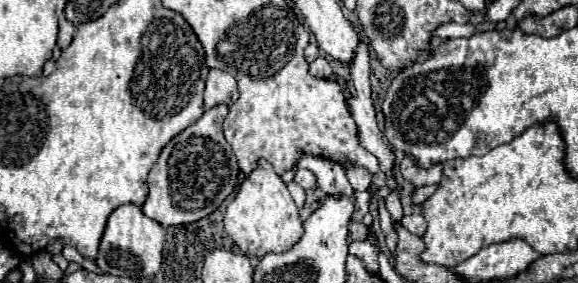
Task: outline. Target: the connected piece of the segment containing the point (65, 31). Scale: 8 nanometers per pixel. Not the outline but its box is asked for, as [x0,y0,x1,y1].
[57,16,74,48]

